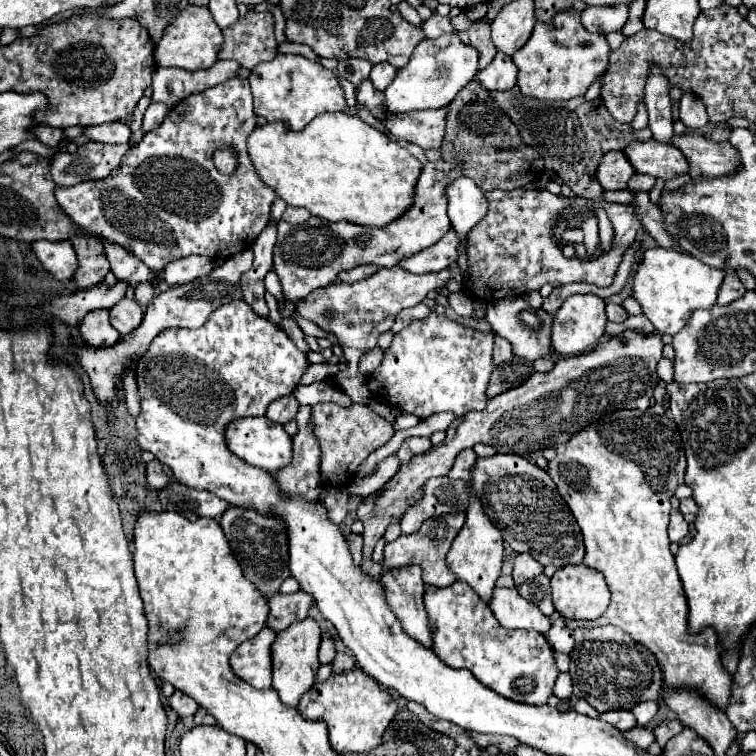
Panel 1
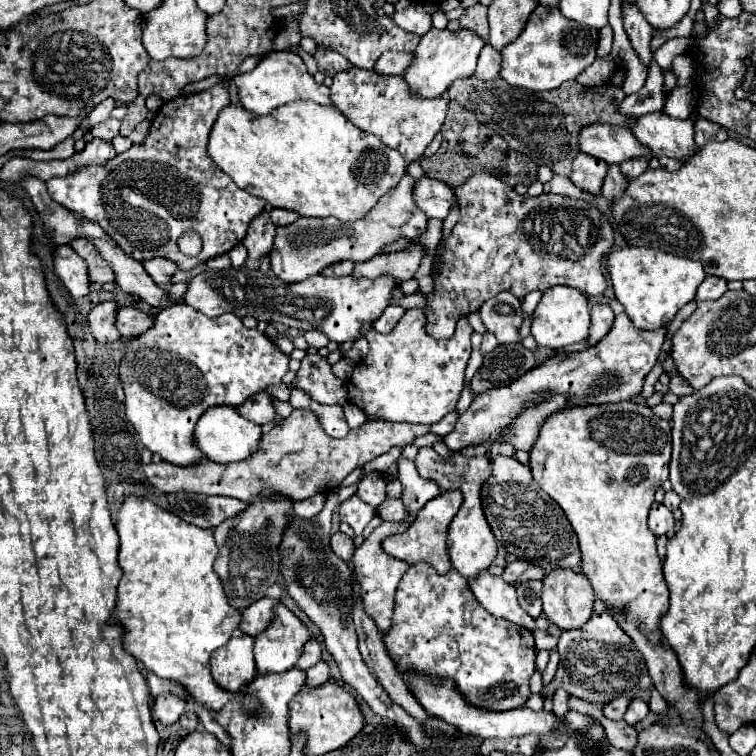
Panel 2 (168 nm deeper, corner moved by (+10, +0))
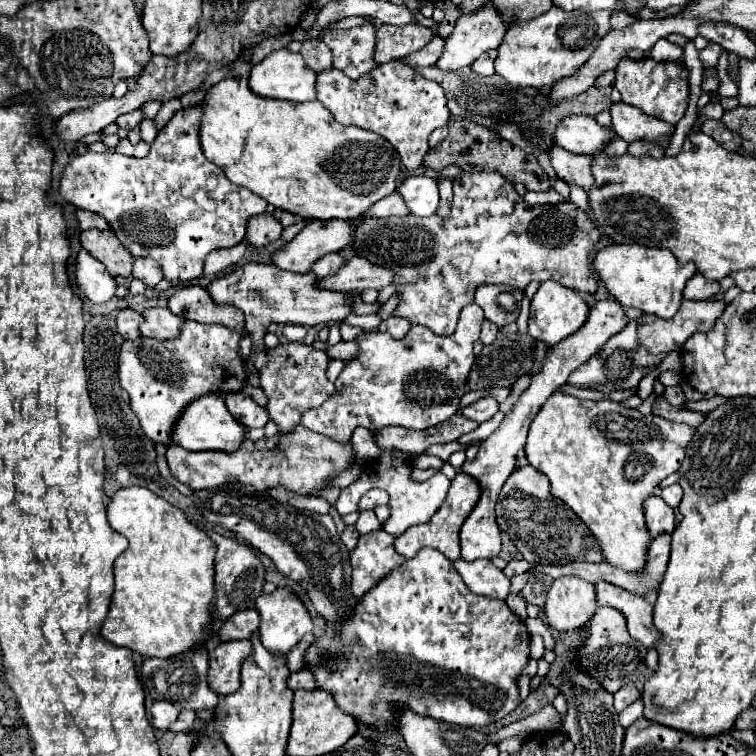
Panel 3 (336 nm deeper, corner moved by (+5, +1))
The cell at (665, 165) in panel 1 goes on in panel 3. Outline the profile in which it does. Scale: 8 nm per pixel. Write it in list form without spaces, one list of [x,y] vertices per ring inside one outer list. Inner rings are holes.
[[[577,114],[563,118],[553,132],[555,144],[573,154],[595,154],[597,150],[605,148],[611,136],[613,136],[611,128],[599,126],[591,116]]]

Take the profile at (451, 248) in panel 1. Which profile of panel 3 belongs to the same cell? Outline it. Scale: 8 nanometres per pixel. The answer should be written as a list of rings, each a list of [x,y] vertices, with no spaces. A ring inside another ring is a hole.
[[[353,256],[337,270],[337,274],[321,278],[317,288],[333,290],[333,292],[353,292],[353,290],[365,290],[365,288],[381,290],[389,286],[391,280],[393,280],[393,274],[389,274],[389,270],[381,270],[381,266],[369,266],[365,258]]]

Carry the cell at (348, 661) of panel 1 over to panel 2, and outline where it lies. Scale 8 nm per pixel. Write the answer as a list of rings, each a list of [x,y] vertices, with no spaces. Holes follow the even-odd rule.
[[[320,661],[320,663],[316,663],[316,667],[310,667],[306,673],[308,673],[308,685],[320,687],[322,683],[326,683],[330,679],[330,665],[326,661]]]

